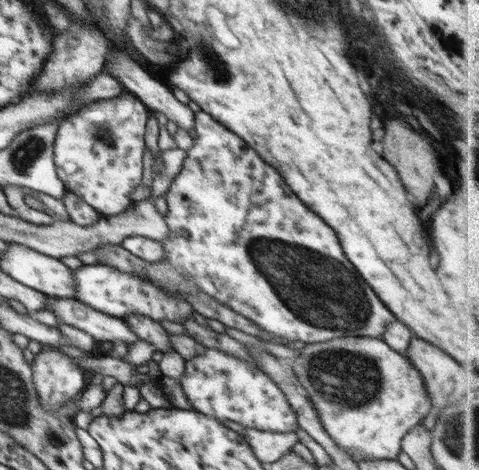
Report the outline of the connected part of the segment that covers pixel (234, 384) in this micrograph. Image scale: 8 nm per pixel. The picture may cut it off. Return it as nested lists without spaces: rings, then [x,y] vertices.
[[[205,349],[205,353],[185,359],[185,369],[179,382],[197,412],[217,420],[229,419],[243,427],[274,431],[277,433],[295,432],[298,421],[295,410],[281,388],[256,365],[241,361],[239,357],[223,353],[219,349]]]

